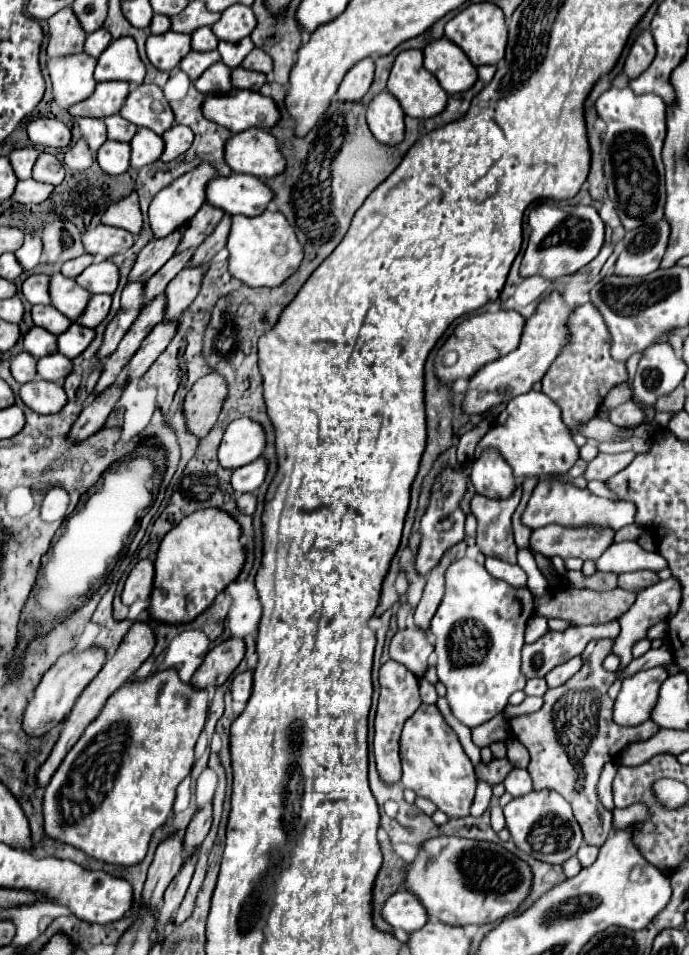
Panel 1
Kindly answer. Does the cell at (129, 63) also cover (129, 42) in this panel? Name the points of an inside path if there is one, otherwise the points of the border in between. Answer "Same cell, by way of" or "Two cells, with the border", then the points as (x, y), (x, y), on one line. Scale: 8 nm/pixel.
Same cell, by way of (125, 53)

